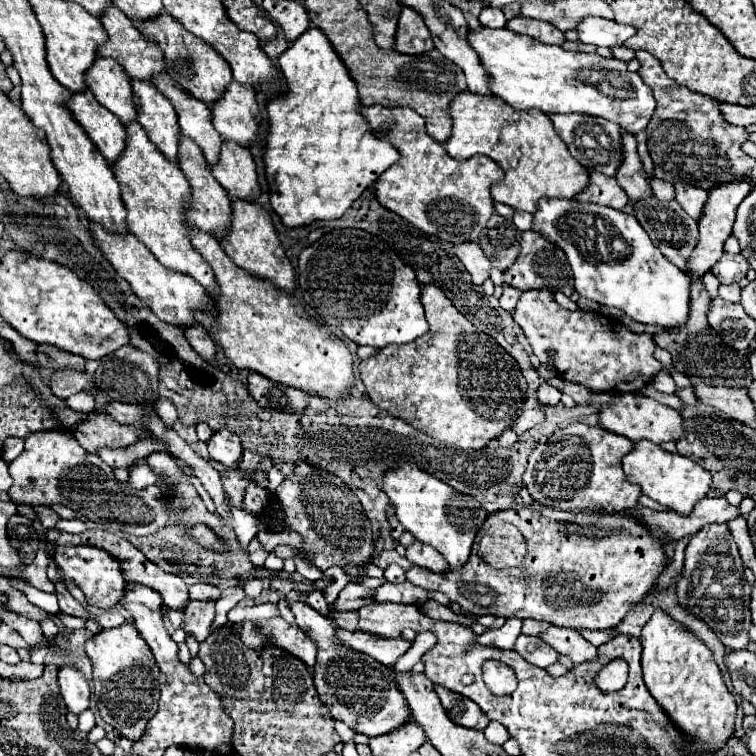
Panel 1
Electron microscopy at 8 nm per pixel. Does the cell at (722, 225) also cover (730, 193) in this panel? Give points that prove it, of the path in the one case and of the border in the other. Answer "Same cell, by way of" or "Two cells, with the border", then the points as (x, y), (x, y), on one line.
Same cell, by way of (720, 207)

